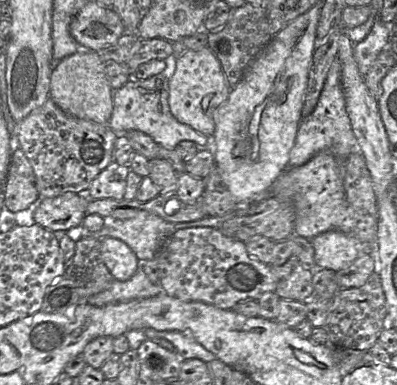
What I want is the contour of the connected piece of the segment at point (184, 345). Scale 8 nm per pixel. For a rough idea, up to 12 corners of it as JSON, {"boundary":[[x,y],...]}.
{"boundary":[[147,328],[150,340],[172,343],[184,360],[208,363],[217,359],[188,334]]}

